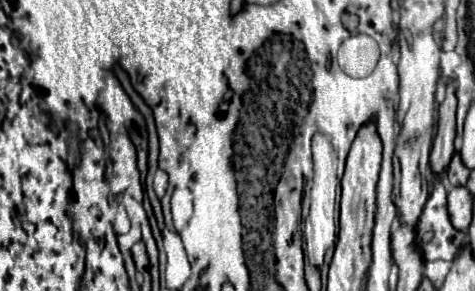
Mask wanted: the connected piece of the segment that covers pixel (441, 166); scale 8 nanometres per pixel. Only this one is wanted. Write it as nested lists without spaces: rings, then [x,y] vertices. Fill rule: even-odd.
[[[449,81],[445,85],[445,99],[443,103],[437,107],[437,135],[433,139],[433,147],[431,147],[431,157],[429,157],[429,165],[431,171],[441,177],[449,163],[451,157],[455,155],[455,111],[457,111],[457,97],[455,97],[455,87]]]

